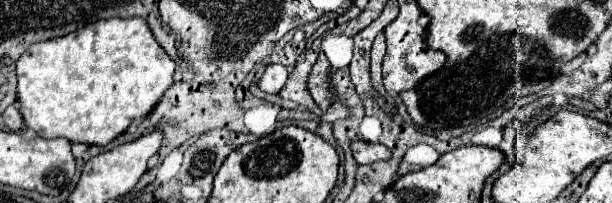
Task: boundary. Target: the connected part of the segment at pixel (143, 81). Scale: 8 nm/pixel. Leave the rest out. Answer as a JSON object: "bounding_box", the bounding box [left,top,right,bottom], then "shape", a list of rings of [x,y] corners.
{"bounding_box":[16,18,176,146],"shape":[[[110,18],[110,20],[98,20],[96,24],[88,24],[84,28],[80,28],[80,32],[72,32],[72,34],[66,34],[66,36],[60,36],[56,40],[48,40],[48,42],[38,42],[38,44],[32,44],[18,60],[16,64],[16,74],[18,74],[18,102],[20,102],[20,112],[22,112],[22,118],[24,118],[24,124],[26,128],[30,128],[32,132],[36,132],[36,136],[40,138],[66,138],[70,140],[72,144],[76,142],[82,142],[82,144],[88,144],[88,146],[106,146],[110,144],[116,136],[120,136],[122,132],[128,130],[128,126],[132,122],[138,122],[138,120],[144,120],[154,108],[156,104],[160,102],[160,98],[164,96],[164,92],[170,88],[172,84],[172,74],[174,74],[174,68],[176,64],[168,58],[168,54],[158,46],[158,42],[154,40],[148,24],[144,18]]]}

